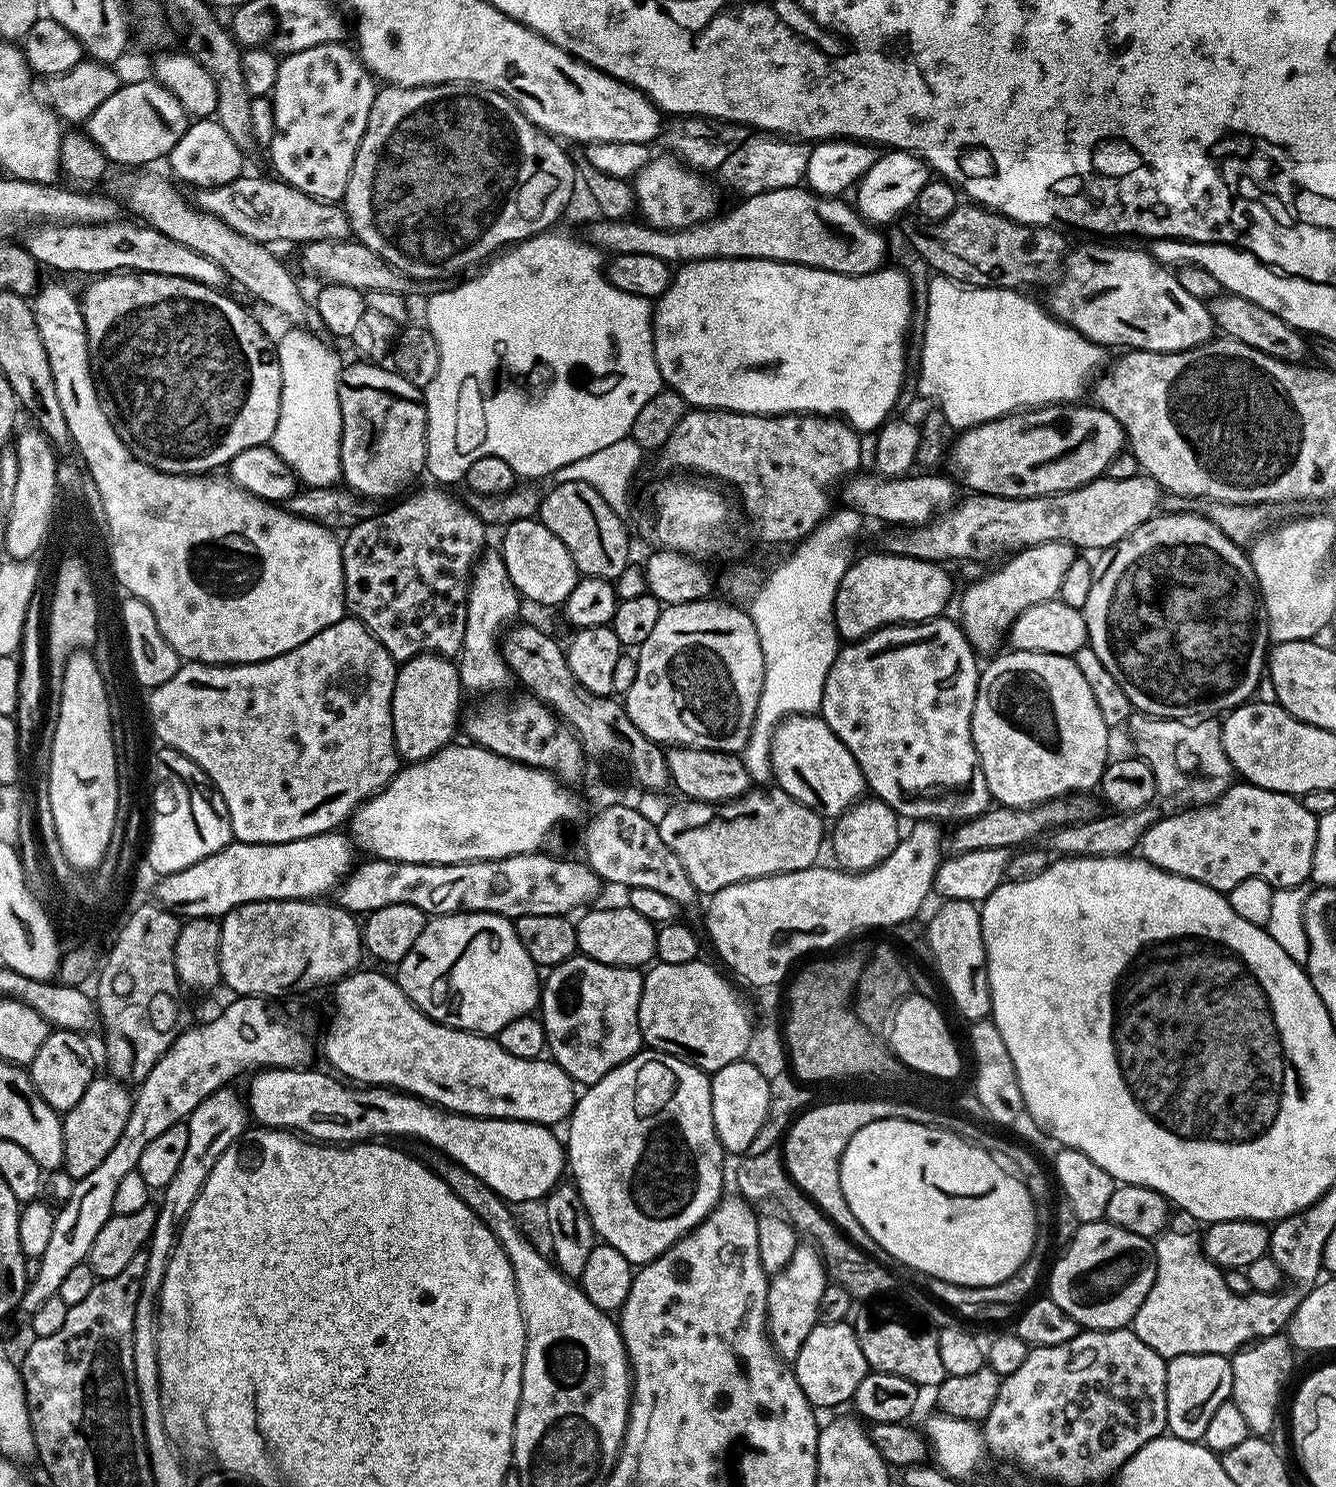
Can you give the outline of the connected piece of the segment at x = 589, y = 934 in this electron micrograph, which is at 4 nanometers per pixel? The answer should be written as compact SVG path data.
M627 906L599 908L585 911L581 915L585 916L575 921L577 949L583 955L603 964L617 964L623 968L640 968L647 965L656 955L657 925Z

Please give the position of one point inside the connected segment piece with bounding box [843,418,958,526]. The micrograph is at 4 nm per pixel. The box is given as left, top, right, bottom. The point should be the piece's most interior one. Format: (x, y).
(913, 500)

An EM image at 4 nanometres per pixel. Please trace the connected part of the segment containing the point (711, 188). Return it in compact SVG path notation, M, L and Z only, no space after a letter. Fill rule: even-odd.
M672 154L653 155L646 166L635 173L630 187L635 207L641 212L643 223L649 228L689 228L710 220L721 207L716 197L717 185L707 180L707 175L690 170L683 160ZM636 180L636 181L635 181ZM716 187L716 188L715 188ZM717 207L717 208L716 208Z

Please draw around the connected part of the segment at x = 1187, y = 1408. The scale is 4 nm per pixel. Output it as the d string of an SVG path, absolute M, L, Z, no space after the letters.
M1182 1354L1167 1361L1166 1418L1167 1431L1180 1440L1203 1441L1210 1417L1232 1394L1232 1362L1218 1354Z

